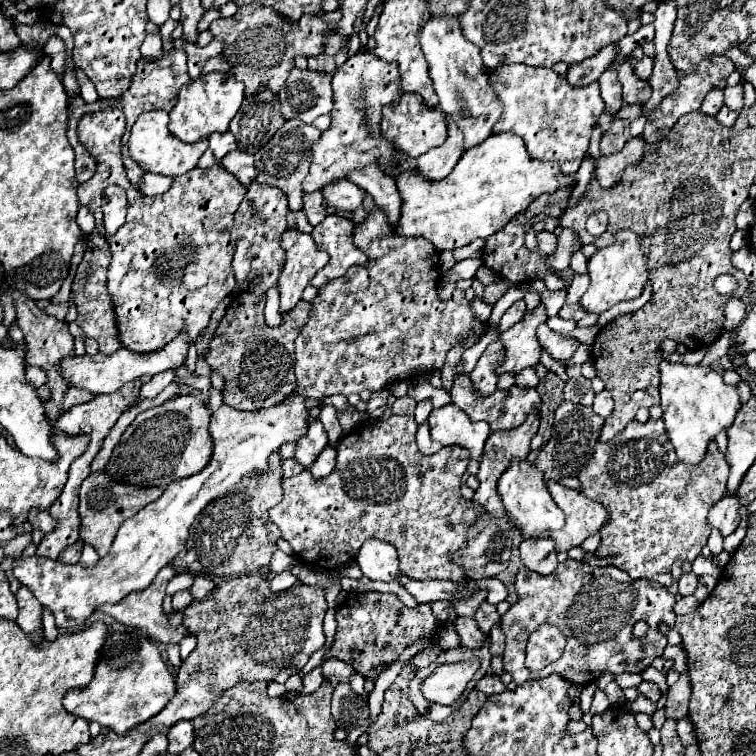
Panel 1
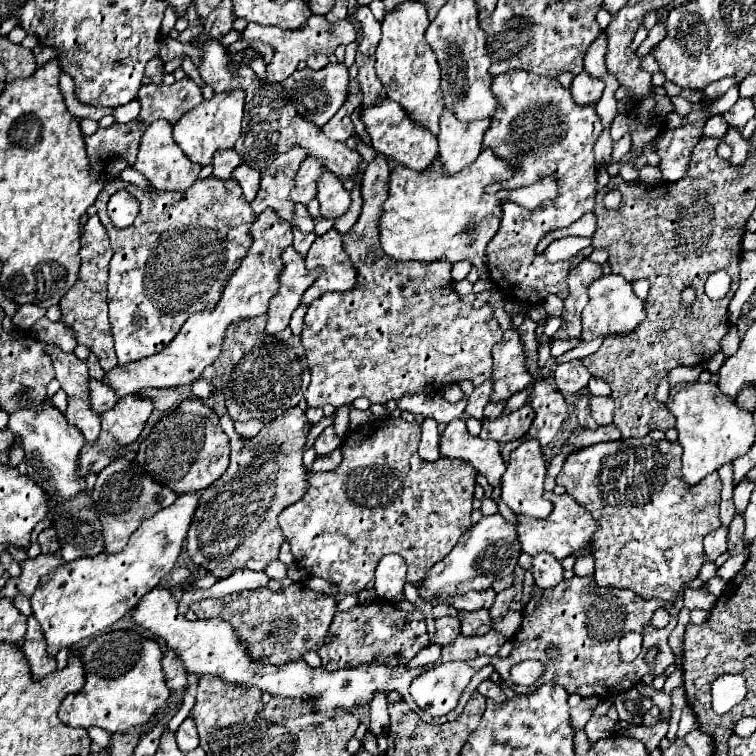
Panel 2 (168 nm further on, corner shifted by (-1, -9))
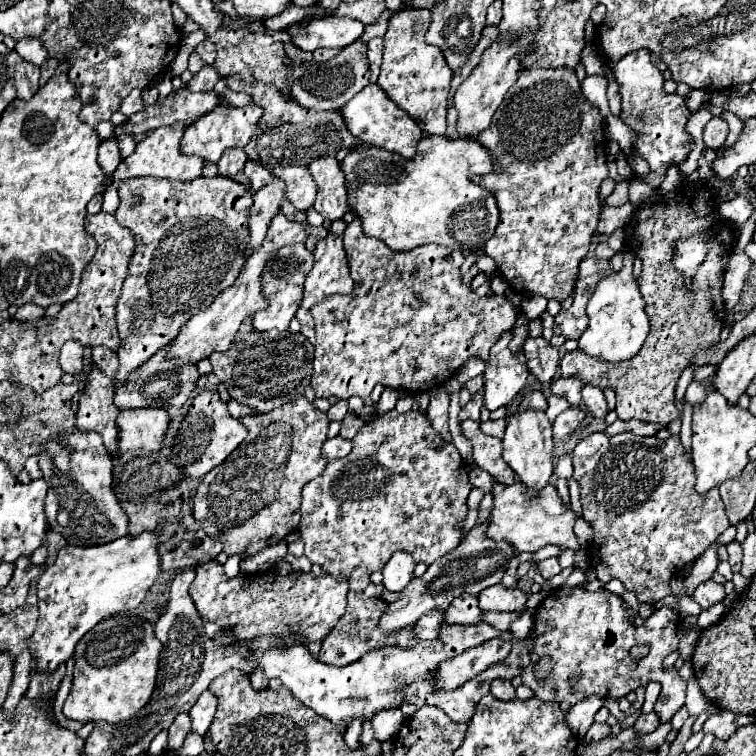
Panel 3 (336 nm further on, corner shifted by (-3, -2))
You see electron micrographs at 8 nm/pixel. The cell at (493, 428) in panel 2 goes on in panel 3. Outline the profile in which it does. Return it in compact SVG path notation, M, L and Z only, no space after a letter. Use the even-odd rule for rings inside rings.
M532 391L532 393L524 395L518 411L522 411L522 409L540 409L540 411L544 411L546 407L548 407L548 403L546 403L544 395L540 391Z

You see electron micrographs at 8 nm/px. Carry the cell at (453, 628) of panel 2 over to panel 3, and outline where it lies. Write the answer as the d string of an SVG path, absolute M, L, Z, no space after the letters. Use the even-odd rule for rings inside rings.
M434 609L434 613L426 613L416 621L414 633L418 639L436 639L442 623L444 623L444 611Z

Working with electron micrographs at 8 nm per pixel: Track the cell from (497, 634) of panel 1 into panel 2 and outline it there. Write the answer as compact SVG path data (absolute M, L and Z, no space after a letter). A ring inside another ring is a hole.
M514 586L502 590L502 592L496 596L494 608L490 608L490 616L492 616L492 618L498 618L498 616L502 616L504 612L508 612L510 602L514 600L514 596L516 596L516 588L514 588Z

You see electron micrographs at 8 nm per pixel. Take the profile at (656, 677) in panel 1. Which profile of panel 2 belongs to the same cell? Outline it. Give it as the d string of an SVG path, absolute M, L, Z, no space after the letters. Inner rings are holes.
M620 720L620 722L616 724L616 732L626 734L626 736L632 736L632 738L638 738L642 744L648 746L648 750L654 750L654 748L658 748L660 740L666 736L668 724L666 724L664 720L660 720L656 726L650 728L650 726L634 726L634 724L630 724L630 722Z

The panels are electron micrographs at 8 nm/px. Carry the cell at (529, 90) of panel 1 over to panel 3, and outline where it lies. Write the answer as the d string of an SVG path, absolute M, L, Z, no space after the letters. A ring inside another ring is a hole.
M522 69L522 71L518 71L516 83L508 89L502 105L496 109L490 127L484 129L478 135L478 143L484 145L492 153L494 171L490 175L484 175L484 177L472 177L472 181L482 185L484 189L488 189L496 197L496 203L498 203L498 209L500 209L500 223L496 227L496 233L484 247L486 255L494 259L494 263L498 267L498 273L508 281L512 291L516 291L520 295L542 295L546 299L564 301L566 297L570 297L570 293L574 289L576 275L578 275L578 265L586 257L586 253L590 251L590 241L592 241L592 235L596 233L596 225L598 225L600 211L602 211L598 193L600 193L602 179L608 177L608 167L606 166L608 140L604 129L602 129L600 111L594 105L590 105L588 101L584 101L584 95L580 91L580 81L576 79L572 69Z

